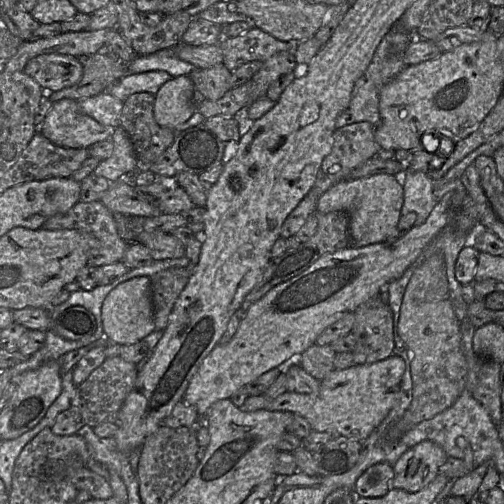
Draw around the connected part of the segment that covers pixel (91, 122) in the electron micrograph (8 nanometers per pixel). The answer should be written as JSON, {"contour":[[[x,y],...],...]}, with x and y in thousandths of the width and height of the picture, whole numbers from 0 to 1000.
{"contour":[[[127,194],[105,204],[73,262],[117,292],[175,294],[222,272],[226,256],[167,226],[153,198]]]}

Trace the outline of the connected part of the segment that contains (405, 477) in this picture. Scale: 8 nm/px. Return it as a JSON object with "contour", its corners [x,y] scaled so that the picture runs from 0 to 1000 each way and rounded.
{"contour":[[[837,875],[819,885],[778,923],[782,946],[776,970],[823,978],[839,972],[871,940],[889,903],[867,881]]]}

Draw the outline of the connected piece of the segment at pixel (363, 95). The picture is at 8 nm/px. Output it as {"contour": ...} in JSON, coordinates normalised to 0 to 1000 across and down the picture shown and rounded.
{"contour":[[[792,44],[782,48],[760,79],[754,81],[720,149],[706,161],[690,212],[667,236],[669,256],[706,242],[732,242],[740,250],[756,242],[752,220],[754,179],[806,133],[800,111],[819,73],[823,73],[821,65],[802,58]]]}

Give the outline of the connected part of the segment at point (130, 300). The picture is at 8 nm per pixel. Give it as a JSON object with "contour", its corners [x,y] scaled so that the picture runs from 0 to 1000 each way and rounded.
{"contour":[[[294,548],[256,554],[220,575],[204,597],[200,631],[206,671],[238,685],[268,683],[308,655],[302,565]]]}

